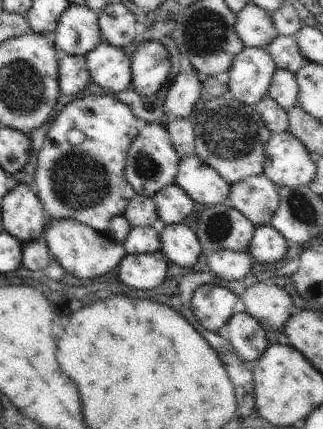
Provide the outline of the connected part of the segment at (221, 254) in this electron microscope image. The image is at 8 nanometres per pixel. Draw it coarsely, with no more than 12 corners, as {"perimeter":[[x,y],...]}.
{"perimeter":[[246,251],[205,255],[219,283],[240,280],[252,271]]}

